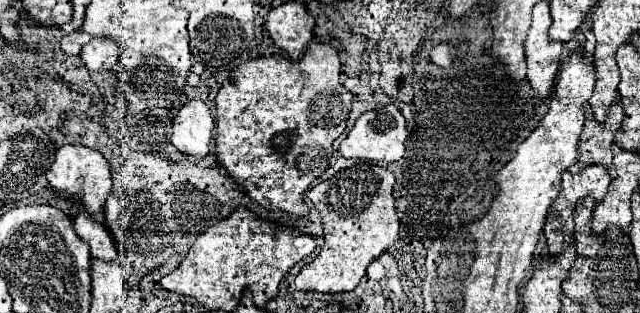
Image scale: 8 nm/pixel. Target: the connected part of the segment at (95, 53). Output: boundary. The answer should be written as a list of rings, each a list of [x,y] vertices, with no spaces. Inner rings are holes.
[[[92,39],[82,47],[82,61],[88,71],[110,71],[118,63],[118,47],[110,39]]]

